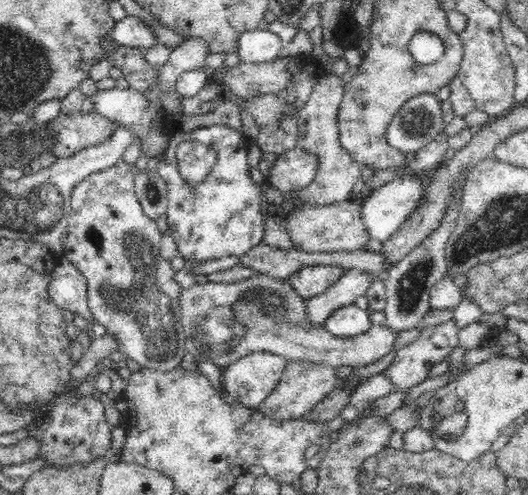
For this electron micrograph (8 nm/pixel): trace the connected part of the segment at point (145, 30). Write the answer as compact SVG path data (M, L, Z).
M125 16L111 27L111 39L124 47L144 48L154 47L156 38L152 35L150 26L146 26L142 20L135 16Z

